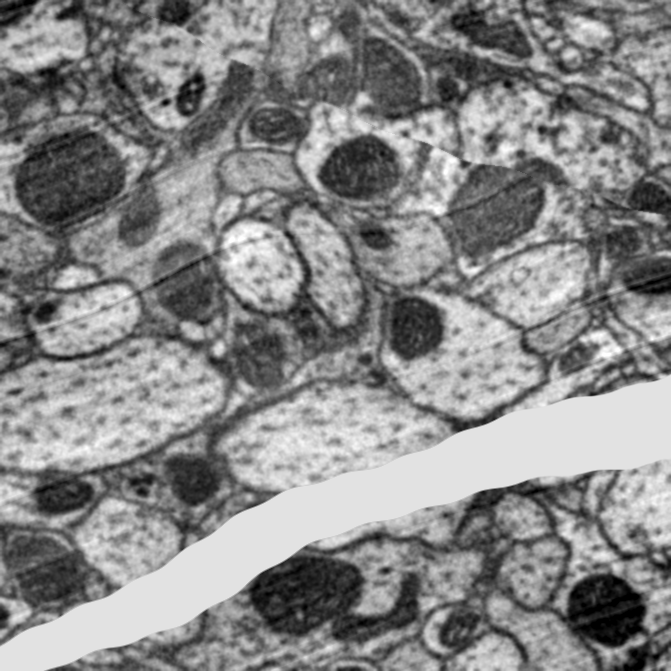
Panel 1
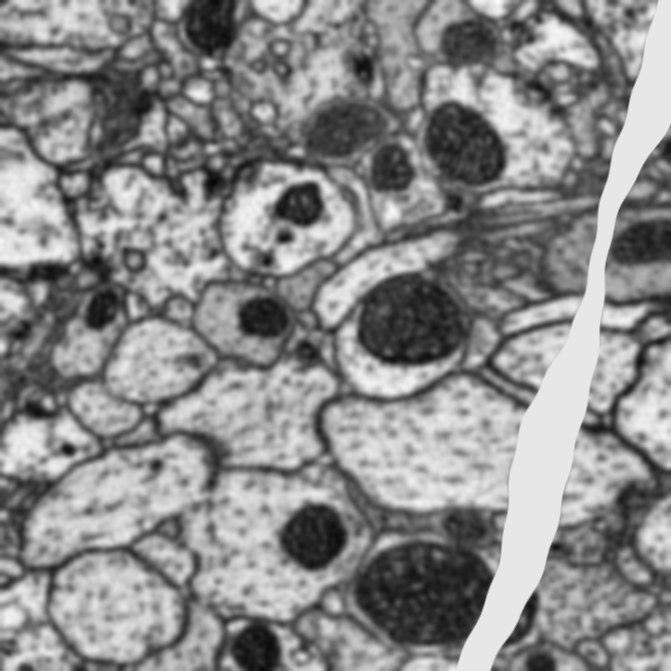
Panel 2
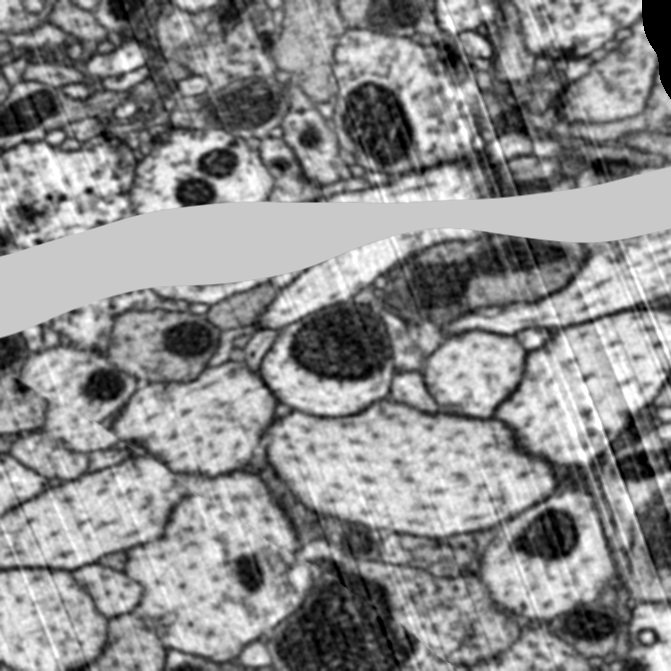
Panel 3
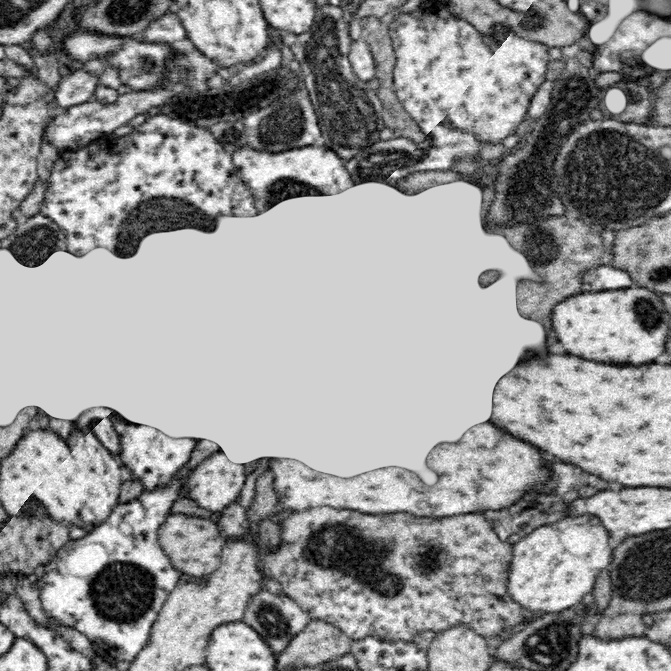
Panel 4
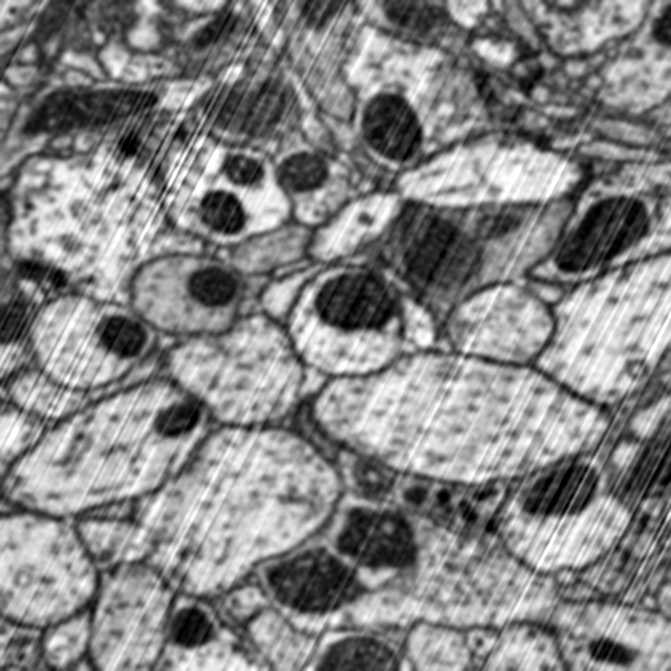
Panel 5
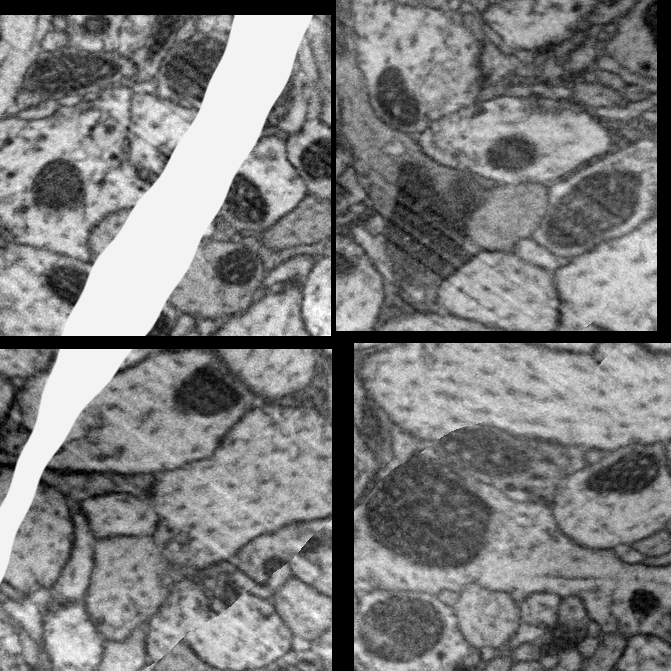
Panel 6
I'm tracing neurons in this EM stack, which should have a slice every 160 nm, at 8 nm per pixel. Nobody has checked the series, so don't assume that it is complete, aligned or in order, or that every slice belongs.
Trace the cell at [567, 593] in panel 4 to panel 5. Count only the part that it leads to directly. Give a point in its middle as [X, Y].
[566, 517]

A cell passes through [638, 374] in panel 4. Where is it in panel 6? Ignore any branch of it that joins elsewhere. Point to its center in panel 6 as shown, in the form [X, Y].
[467, 388]

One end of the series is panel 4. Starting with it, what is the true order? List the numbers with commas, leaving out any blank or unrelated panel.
4, 1, 6, 5, 3, 2

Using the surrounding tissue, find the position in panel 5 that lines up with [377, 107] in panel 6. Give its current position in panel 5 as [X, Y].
[375, 141]

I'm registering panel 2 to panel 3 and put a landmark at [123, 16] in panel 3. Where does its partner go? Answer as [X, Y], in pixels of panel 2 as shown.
[211, 34]

